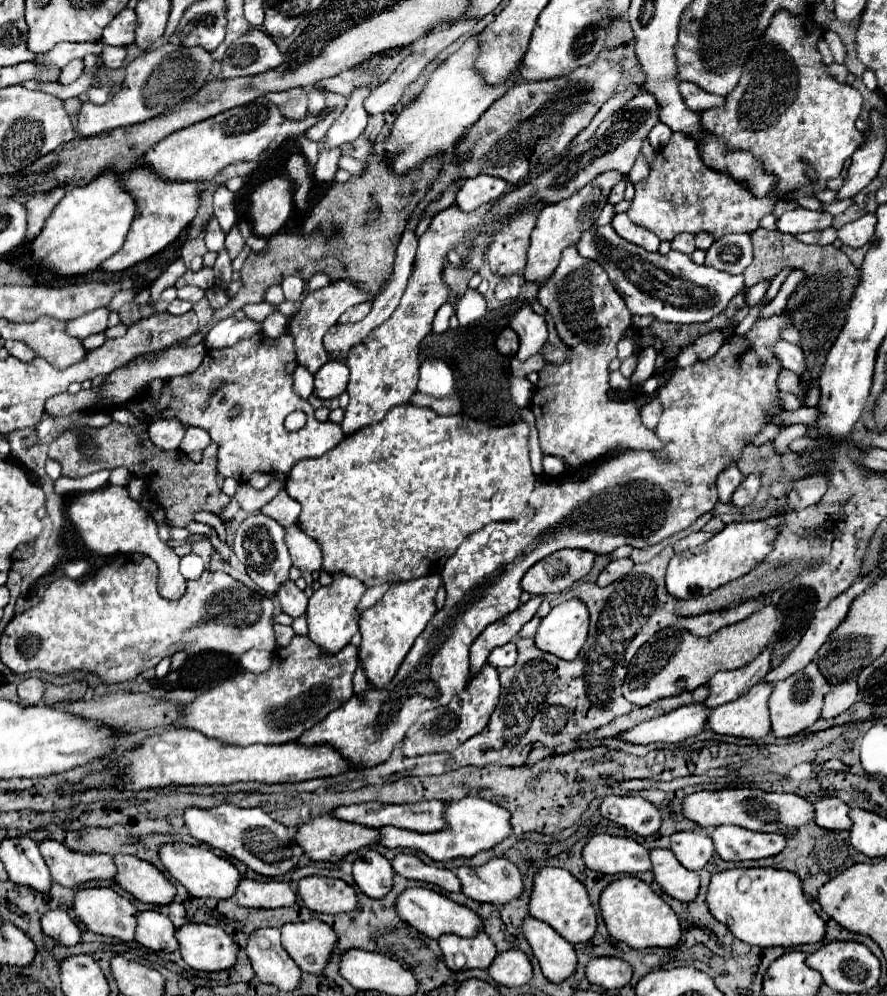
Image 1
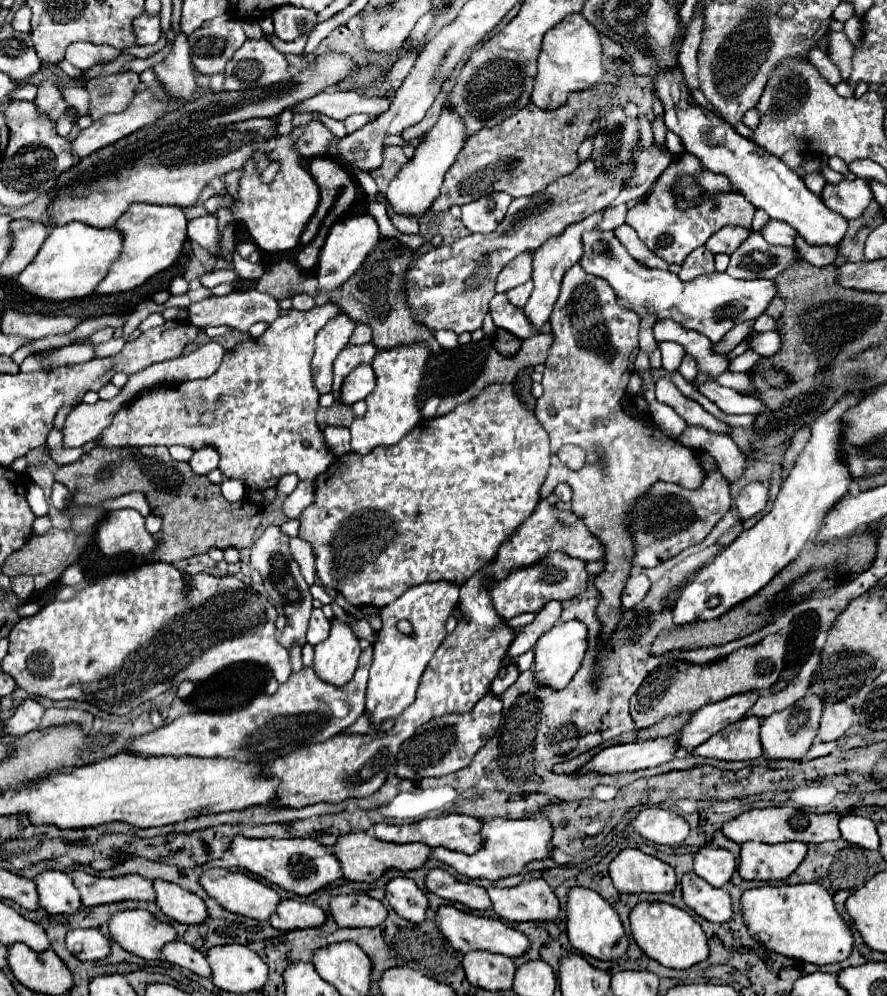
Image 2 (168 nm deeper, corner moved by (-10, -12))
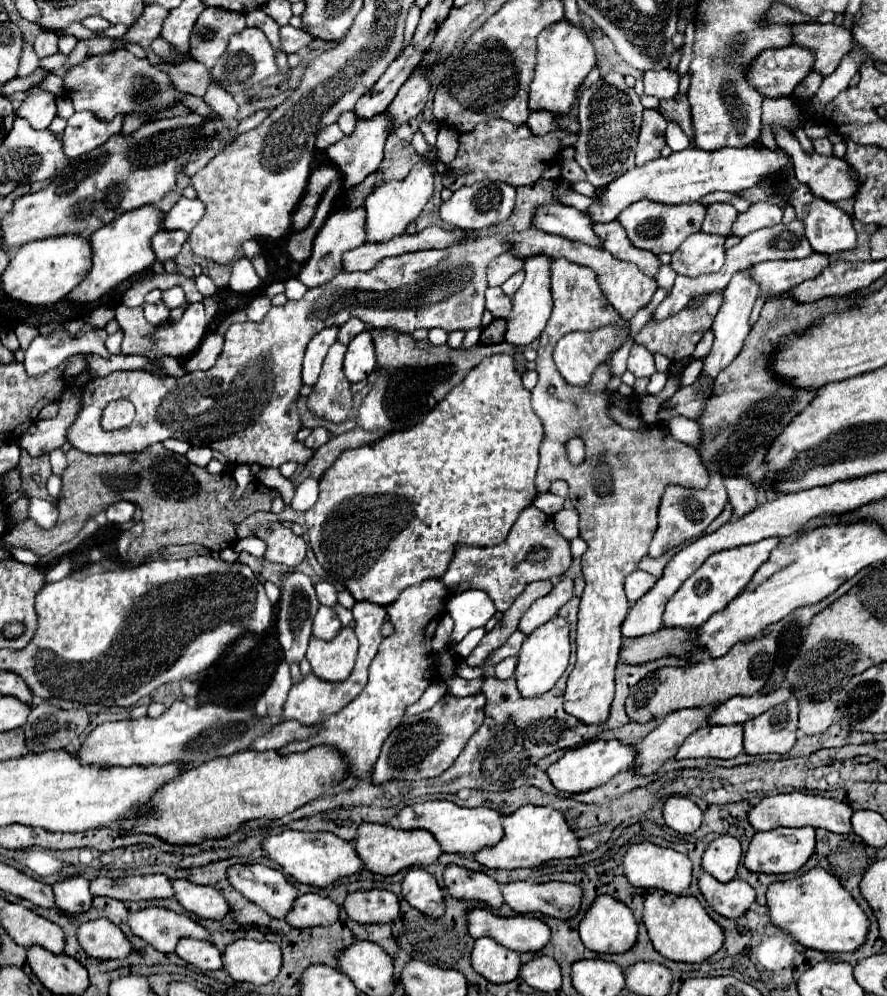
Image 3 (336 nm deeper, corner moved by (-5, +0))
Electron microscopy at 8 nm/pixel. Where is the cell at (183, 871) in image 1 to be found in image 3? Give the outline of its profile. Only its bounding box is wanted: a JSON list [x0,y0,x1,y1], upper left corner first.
[227,864,297,918]

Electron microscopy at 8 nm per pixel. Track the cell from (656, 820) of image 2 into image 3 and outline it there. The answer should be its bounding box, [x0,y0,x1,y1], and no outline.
[661,796,703,834]

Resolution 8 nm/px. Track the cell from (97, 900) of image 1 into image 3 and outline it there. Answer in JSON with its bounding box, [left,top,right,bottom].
[127,908,207,954]

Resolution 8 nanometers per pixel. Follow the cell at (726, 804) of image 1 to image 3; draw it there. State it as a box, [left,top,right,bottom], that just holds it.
[747,792,853,834]

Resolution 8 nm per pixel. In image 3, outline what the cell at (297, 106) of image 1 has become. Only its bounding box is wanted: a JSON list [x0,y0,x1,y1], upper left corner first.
[315,124,343,150]

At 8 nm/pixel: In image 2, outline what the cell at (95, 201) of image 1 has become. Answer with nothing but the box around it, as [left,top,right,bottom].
[20,222,122,300]

